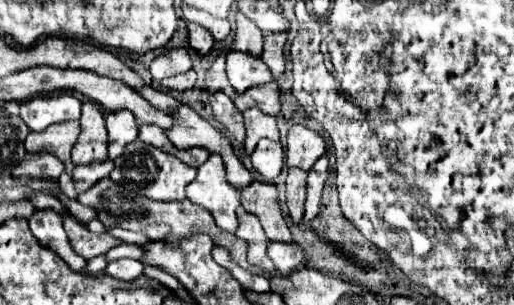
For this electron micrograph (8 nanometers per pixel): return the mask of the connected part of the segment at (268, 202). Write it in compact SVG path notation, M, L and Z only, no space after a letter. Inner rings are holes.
M261 181L249 183L245 189L241 189L241 205L261 221L271 241L285 241L285 243L291 241L291 231L277 203L275 185Z

